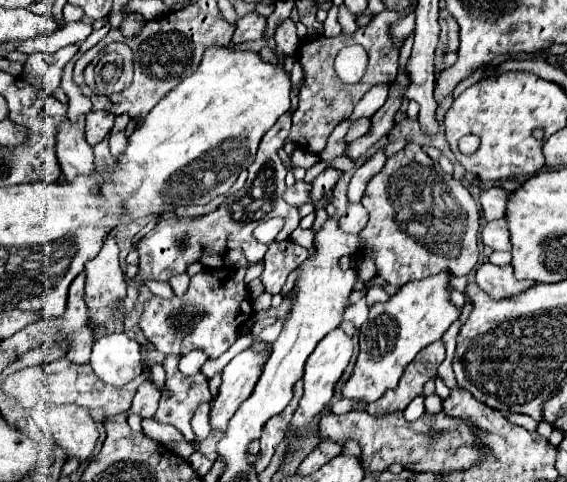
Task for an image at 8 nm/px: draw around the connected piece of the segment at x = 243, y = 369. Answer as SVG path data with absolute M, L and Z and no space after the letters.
M268 344L268 348L262 352L248 348L226 364L226 368L222 370L220 394L214 402L214 408L210 410L210 426L214 430L224 432L228 420L234 416L238 406L252 394L262 366L270 356L270 350L272 344Z

